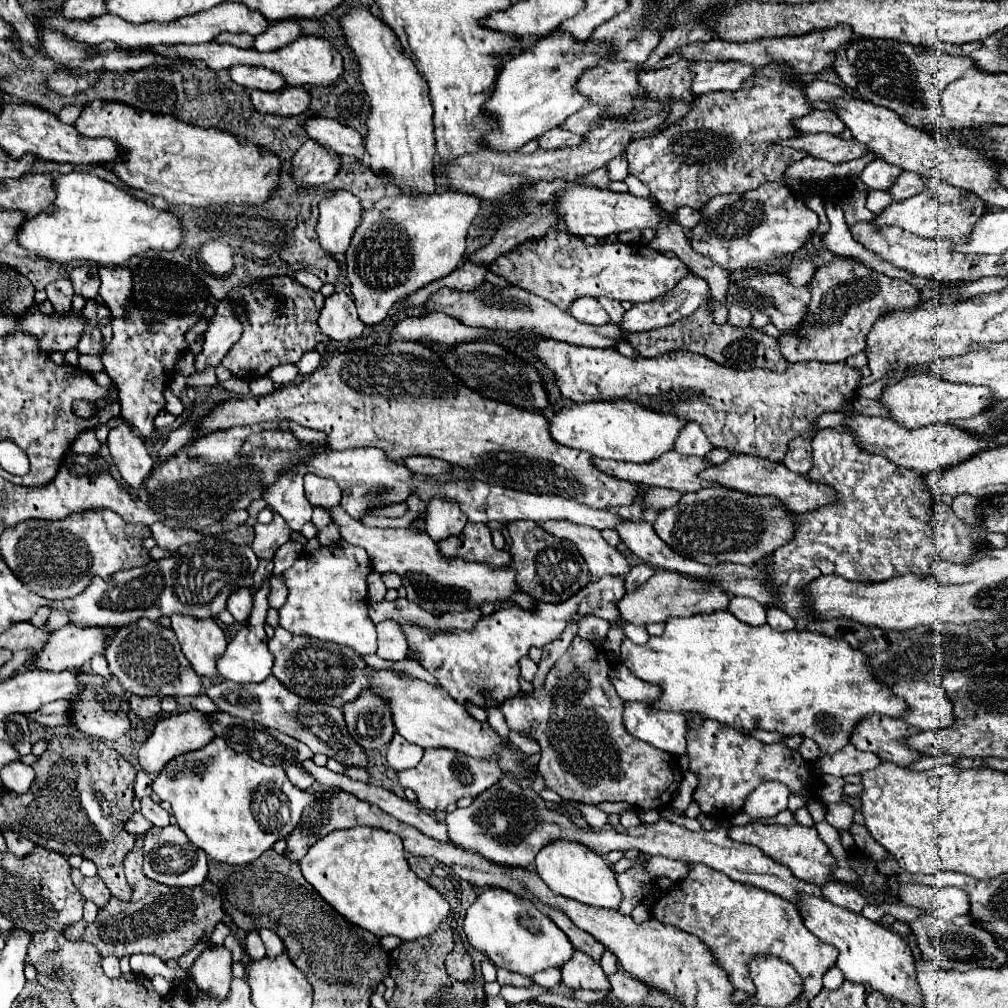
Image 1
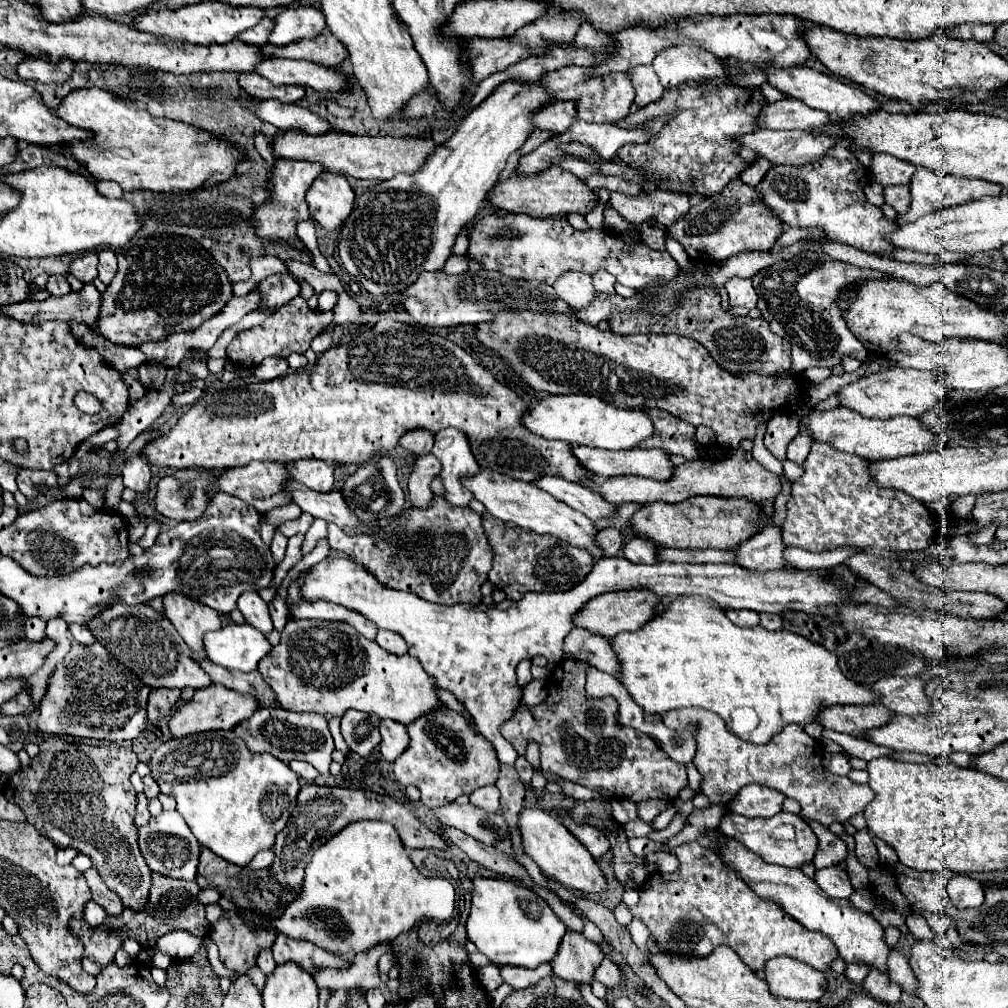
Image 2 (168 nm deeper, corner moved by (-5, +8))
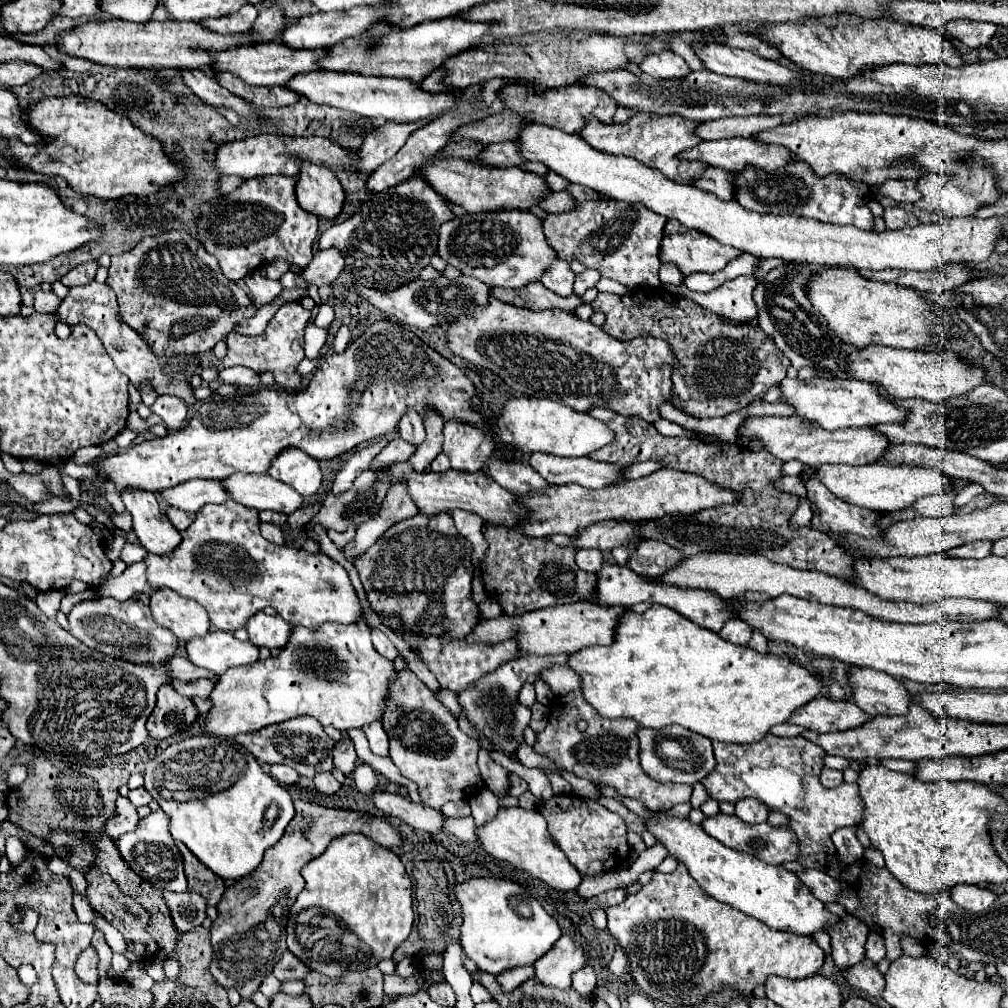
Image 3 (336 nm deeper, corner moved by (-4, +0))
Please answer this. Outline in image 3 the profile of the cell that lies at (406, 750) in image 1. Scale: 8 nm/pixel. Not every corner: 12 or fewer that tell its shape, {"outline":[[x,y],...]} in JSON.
{"outline":[[380,722],[362,726],[370,750],[388,754],[388,736]]}

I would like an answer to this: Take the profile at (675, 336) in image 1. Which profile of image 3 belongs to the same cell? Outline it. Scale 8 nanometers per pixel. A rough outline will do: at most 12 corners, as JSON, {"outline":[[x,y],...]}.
{"outline":[[664,288],[600,292],[616,340],[676,358],[670,404],[732,414],[786,378],[760,326]]}

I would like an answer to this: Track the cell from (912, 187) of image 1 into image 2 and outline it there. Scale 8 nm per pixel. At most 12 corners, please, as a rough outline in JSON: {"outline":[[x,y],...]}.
{"outline":[[885,186],[885,204],[909,208],[909,186]]}

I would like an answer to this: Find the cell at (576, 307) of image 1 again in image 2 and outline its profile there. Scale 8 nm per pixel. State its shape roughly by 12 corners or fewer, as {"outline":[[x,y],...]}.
{"outline":[[567,272],[553,284],[573,308],[587,308],[597,292],[591,276]]}

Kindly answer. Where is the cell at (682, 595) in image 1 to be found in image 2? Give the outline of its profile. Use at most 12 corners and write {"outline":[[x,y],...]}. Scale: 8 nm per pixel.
{"outline":[[649,590],[607,592],[575,626],[605,638],[633,632],[663,600]]}

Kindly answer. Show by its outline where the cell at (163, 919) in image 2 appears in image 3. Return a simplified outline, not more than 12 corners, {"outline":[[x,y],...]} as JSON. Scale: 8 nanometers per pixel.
{"outline":[[88,946],[74,972],[86,984],[98,984],[98,956]]}

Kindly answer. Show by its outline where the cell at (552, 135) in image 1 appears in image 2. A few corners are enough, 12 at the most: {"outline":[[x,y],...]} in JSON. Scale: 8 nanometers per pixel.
{"outline":[[535,130],[527,142],[519,148],[521,154],[529,154],[545,140],[549,140],[547,130]]}

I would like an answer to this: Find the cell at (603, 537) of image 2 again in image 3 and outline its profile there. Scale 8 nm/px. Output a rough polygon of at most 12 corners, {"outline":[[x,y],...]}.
{"outline":[[578,550],[580,570],[598,572],[604,564],[600,550]]}

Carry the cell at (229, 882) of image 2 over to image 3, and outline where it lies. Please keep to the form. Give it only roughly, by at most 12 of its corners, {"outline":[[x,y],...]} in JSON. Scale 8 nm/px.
{"outline":[[184,844],[188,890],[200,894],[208,906],[216,906],[226,890]]}

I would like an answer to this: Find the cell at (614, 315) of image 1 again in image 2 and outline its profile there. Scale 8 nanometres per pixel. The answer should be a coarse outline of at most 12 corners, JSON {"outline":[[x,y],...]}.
{"outline":[[607,272],[593,274],[597,292],[613,294],[615,278]]}

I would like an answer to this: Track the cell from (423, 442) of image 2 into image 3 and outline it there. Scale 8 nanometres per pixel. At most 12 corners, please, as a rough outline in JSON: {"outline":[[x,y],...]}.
{"outline":[[406,410],[398,434],[418,446],[424,442],[424,424],[416,410]]}

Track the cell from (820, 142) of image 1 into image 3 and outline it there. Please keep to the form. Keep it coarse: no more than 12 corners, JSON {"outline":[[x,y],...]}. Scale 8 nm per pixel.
{"outline":[[754,138],[700,142],[686,160],[720,170],[752,164],[776,170],[794,160],[786,148]]}

